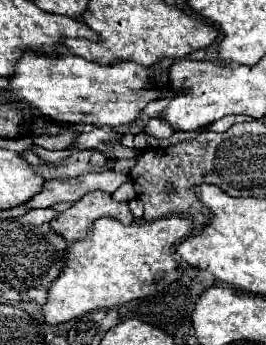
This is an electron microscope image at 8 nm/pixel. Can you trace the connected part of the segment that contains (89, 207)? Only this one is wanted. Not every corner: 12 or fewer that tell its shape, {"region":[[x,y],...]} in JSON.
{"region":[[87,192],[49,226],[67,242],[89,234],[93,220],[133,222],[127,202]]}

